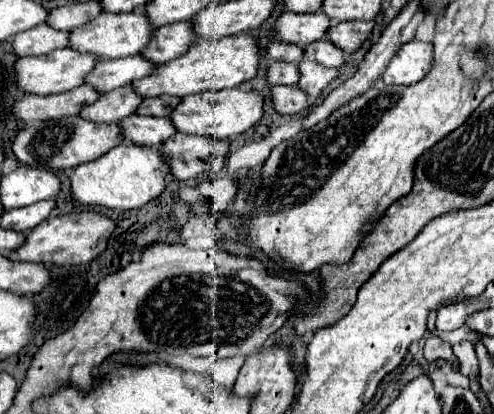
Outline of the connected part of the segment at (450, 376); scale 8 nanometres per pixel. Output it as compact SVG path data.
M440 359L439 362L449 384L454 384L466 390L469 389L469 380L466 376L460 371L456 371L457 369L449 361Z

